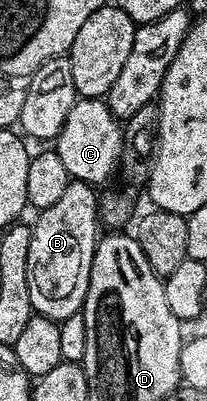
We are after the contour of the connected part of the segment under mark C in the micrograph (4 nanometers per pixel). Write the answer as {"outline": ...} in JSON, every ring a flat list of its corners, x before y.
{"outline":[[79,98,63,122,63,130,55,141,55,151,67,166,70,177,94,186,101,186,118,171,123,149,123,128,111,114,108,103,101,98]]}

